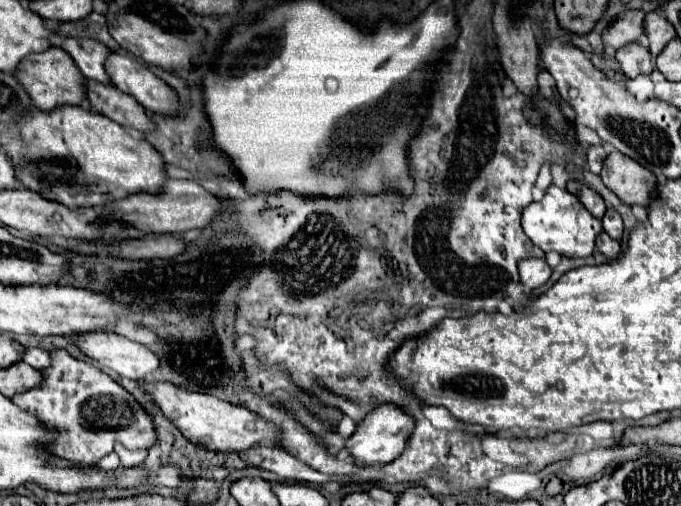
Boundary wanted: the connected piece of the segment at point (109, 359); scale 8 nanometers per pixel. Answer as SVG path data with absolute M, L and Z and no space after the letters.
M93 330L71 340L85 356L131 380L141 380L159 368L159 358L147 346L107 330Z

